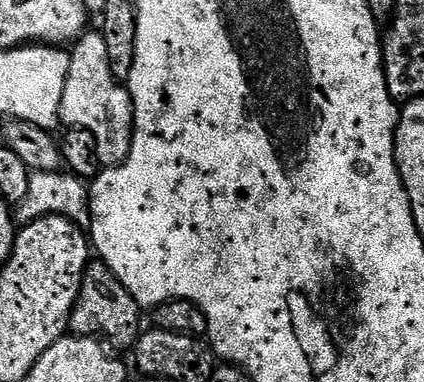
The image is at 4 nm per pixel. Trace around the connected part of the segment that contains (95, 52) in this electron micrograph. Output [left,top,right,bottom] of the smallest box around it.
[60,32,132,167]

